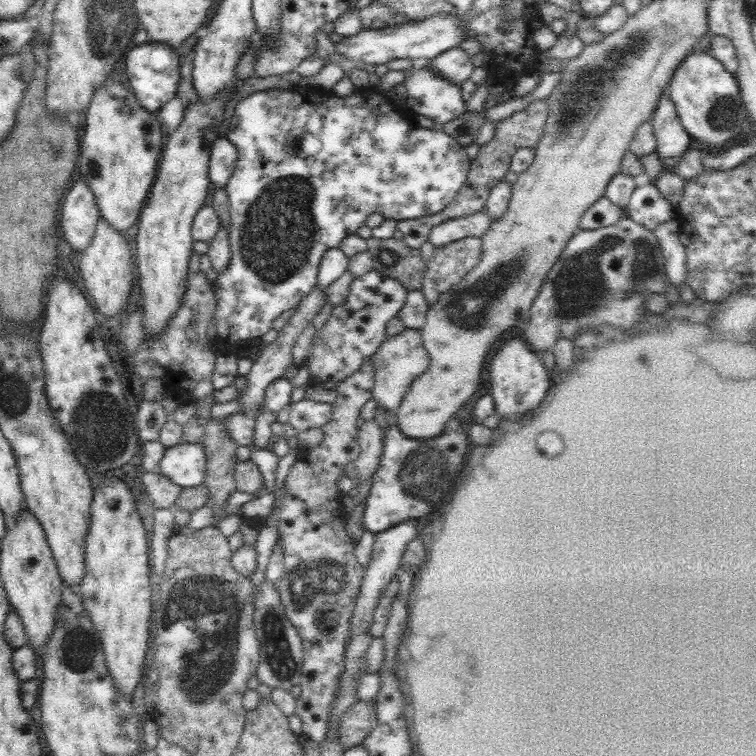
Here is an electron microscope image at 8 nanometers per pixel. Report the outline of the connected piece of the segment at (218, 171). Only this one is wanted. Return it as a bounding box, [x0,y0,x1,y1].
[209,134,236,187]

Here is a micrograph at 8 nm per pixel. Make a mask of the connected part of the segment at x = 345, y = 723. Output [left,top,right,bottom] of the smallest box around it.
[337,700,377,751]

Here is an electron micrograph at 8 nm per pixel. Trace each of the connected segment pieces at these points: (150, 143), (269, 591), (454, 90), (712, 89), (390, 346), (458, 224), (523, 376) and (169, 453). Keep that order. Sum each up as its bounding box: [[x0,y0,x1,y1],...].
[[77,78,166,235],[254,580,304,691],[404,66,466,129],[668,46,751,149],[372,327,430,411],[429,208,491,248],[490,336,555,420],[159,440,206,488]]

